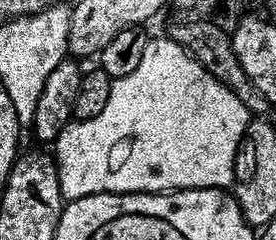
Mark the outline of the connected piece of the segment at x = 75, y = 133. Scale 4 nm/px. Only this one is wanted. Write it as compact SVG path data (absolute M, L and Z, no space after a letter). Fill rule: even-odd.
M169 36L151 37L146 43L138 67L128 76L111 81L108 104L104 104L104 112L100 112L100 116L91 122L67 124L53 135L52 153L62 185L62 201L69 204L97 194L160 194L172 190L213 190L229 187L235 179L234 157L242 143L242 137L246 135L246 126L251 120L250 111L244 108L244 104L240 104L237 96L224 84L220 84L216 76L209 74L183 46L176 44Z

